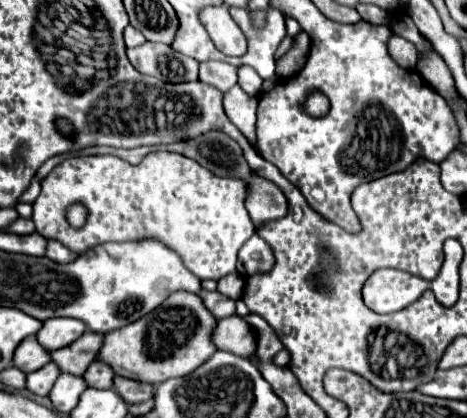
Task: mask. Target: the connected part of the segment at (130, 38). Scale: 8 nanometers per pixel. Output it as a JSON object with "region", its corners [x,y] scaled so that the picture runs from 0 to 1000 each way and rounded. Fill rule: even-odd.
{"region":[[[276,57],[266,72],[266,98],[272,115],[285,115],[306,105],[313,93],[298,72]]]}

